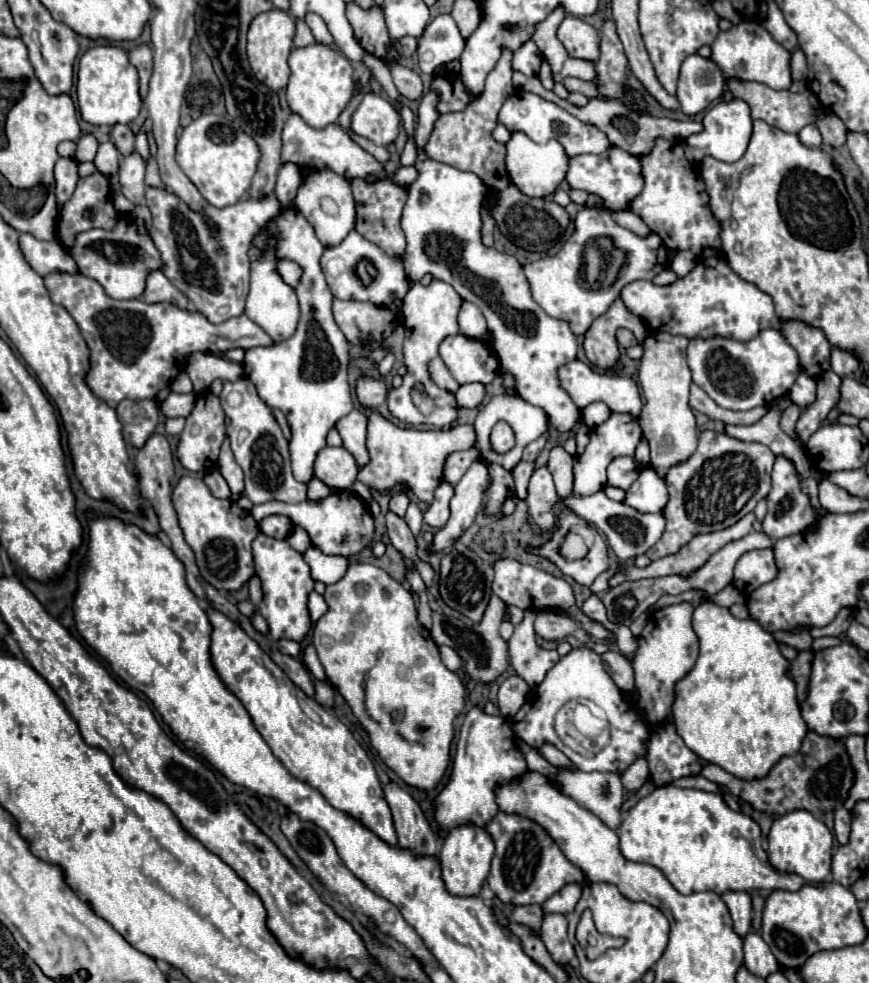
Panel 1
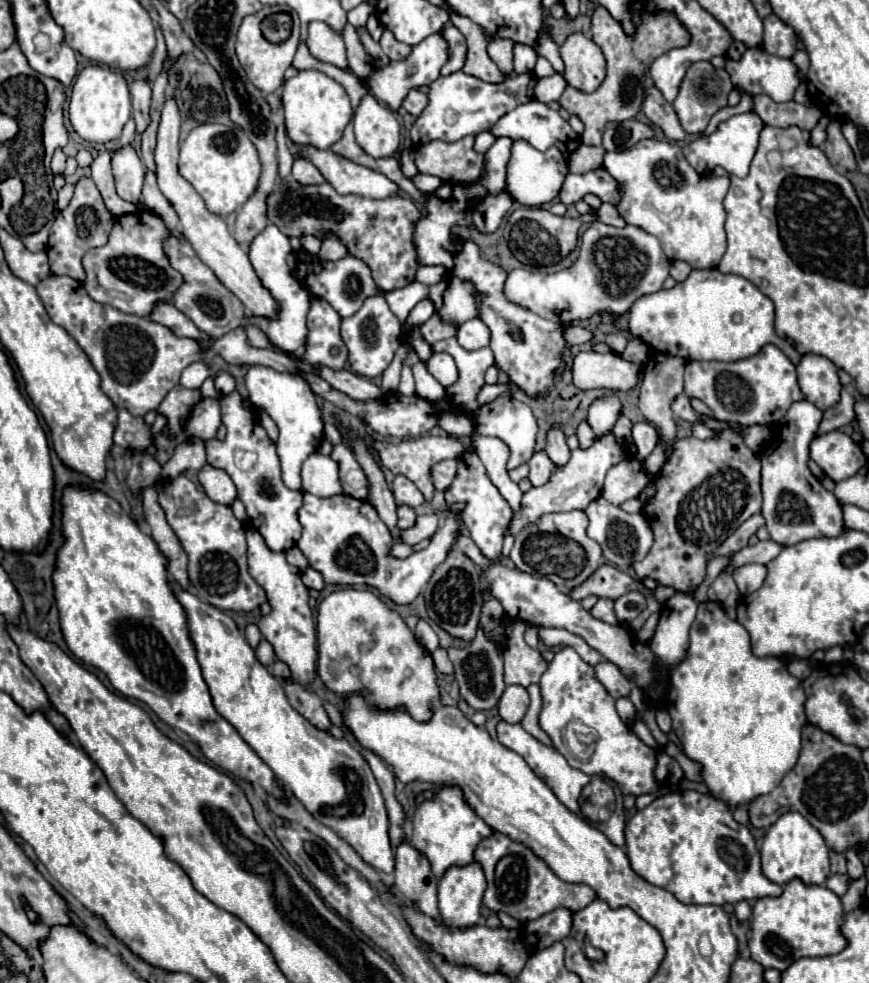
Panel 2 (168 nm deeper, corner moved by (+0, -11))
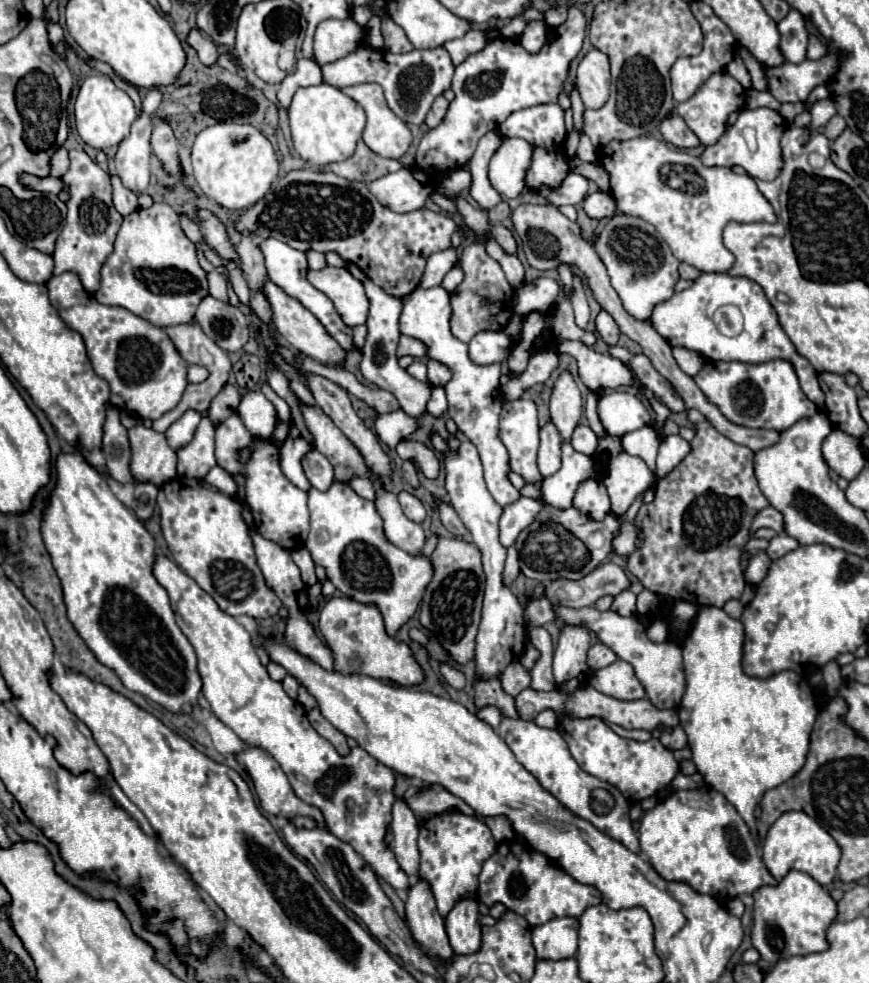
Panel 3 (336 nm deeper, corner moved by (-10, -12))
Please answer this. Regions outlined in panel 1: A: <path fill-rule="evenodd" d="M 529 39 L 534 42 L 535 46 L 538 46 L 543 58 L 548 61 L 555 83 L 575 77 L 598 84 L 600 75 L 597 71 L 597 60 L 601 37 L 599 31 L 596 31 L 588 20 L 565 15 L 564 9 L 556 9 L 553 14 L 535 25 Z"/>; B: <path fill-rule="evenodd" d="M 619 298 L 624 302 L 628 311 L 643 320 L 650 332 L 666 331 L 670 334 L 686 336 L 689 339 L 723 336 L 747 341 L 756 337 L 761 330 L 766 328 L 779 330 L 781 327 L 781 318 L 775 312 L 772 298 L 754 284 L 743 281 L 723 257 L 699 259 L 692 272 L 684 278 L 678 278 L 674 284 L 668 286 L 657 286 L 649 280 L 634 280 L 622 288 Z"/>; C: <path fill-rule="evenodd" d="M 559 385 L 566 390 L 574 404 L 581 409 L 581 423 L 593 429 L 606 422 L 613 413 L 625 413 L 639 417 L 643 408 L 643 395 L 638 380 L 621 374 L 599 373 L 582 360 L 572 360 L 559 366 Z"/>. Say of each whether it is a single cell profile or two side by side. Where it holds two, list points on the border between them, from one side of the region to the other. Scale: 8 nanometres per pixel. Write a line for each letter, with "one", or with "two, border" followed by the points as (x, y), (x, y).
A: two, border (565, 15), (558, 24), (556, 30), (557, 39), (574, 57), (590, 59), (596, 63)
B: one
C: two, border (581, 409), (592, 401), (600, 400), (613, 412)

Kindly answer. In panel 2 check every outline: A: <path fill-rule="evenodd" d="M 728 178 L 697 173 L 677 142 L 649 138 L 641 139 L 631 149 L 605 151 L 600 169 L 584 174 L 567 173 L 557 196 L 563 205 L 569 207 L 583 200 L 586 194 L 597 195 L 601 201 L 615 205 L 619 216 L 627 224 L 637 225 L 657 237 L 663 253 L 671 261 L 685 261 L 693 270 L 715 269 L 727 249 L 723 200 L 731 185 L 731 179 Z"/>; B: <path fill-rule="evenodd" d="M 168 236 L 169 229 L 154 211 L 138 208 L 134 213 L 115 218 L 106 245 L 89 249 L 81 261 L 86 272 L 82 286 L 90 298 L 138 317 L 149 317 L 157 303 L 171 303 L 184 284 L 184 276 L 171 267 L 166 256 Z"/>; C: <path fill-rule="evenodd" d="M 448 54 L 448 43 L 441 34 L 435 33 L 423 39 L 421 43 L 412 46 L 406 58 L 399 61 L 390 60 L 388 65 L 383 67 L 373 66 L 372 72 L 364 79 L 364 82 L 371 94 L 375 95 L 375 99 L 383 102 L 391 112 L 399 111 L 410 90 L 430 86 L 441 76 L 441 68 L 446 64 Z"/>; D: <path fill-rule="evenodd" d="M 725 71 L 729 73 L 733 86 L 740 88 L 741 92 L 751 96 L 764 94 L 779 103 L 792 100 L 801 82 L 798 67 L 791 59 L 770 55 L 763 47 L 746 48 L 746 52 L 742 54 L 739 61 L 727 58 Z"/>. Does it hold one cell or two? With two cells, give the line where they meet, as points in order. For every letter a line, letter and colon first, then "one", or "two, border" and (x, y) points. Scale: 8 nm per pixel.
A: two, border (601, 167), (612, 177), (617, 185), (618, 199), (615, 206)
B: one
C: one
D: one

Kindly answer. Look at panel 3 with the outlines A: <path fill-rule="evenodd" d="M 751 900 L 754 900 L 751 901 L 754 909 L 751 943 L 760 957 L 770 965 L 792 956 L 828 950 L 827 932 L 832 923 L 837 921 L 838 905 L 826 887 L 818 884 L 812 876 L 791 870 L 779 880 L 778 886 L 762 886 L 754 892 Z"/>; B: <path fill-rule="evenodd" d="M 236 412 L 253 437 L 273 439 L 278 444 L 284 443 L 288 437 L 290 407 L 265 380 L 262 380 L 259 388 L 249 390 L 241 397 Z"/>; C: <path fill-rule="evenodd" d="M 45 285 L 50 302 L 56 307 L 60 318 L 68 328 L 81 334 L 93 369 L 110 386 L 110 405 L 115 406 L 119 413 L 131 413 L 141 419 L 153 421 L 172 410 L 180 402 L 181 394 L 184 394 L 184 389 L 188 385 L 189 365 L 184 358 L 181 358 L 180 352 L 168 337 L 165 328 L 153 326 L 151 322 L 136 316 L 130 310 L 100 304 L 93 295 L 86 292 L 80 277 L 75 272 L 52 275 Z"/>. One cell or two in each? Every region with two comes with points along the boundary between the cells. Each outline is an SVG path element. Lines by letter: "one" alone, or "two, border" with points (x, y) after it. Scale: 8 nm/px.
A: one
B: two, border (259, 386), (261, 393), (272, 404), (276, 414), (275, 425), (270, 434), (271, 438)
C: one

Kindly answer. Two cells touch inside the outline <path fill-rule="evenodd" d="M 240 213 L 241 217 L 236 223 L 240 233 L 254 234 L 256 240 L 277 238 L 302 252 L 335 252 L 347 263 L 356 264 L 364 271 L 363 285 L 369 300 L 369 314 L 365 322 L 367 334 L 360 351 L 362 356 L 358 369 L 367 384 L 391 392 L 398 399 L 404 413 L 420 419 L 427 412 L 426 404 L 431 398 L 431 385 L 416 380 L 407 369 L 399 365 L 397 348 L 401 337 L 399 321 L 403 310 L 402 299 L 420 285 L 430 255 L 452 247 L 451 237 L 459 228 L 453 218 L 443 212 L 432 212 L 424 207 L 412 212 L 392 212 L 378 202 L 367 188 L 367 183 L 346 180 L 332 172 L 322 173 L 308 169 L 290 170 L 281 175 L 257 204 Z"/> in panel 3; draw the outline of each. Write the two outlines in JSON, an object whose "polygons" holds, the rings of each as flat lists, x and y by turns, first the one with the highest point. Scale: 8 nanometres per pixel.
{"polygons":[[[308,169,290,170,281,175,257,204,240,213,241,217,236,223,240,233,254,234,256,240,277,238,302,252,335,252,347,263,358,265,365,277,384,292,400,299,407,297,420,285,430,255,452,247,451,237,459,228,449,215,440,211,432,212,424,207,412,212,392,212,378,202,367,188,367,183,346,180,332,172]],[[367,277,363,281,363,285,369,300,369,314,365,322,367,334,365,344,360,351,362,356,358,369,367,384,391,392,398,399,404,413,420,419,427,412,426,404,431,398,431,385,416,380,407,369,401,368,399,365,397,348,401,337,399,321,403,310,402,299,387,294]]]}

